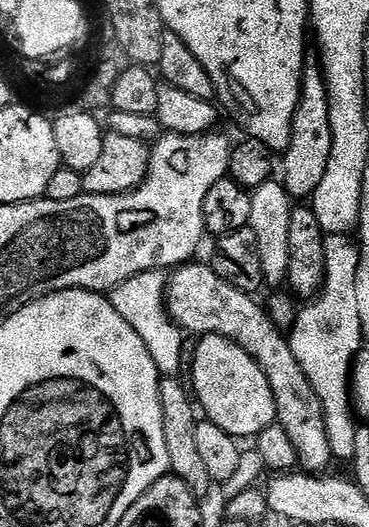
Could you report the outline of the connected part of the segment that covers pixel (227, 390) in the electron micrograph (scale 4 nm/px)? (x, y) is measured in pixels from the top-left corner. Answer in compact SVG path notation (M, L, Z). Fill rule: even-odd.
M202 335L196 345L191 387L203 415L205 410L204 418L241 441L271 426L277 417L275 397L271 397L271 385L257 362L242 347L218 335Z

